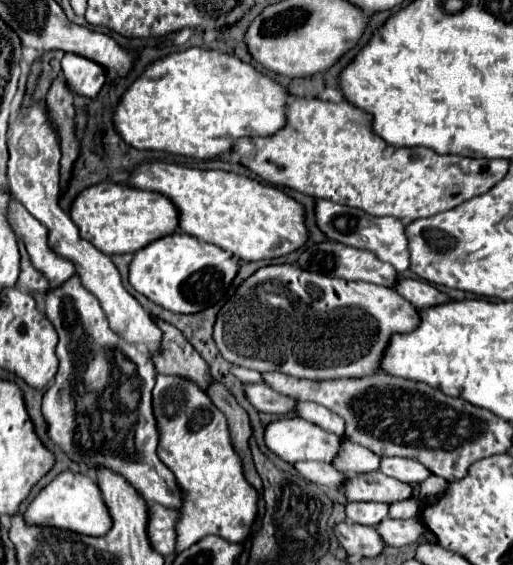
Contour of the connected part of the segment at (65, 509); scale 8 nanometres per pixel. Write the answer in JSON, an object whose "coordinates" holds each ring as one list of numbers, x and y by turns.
{"coordinates":[[69,470,61,472,33,498,27,512,23,514,23,520,27,526,49,526,85,536,103,536,111,526,111,518,107,506,103,504,97,482,81,472,69,472]]}

